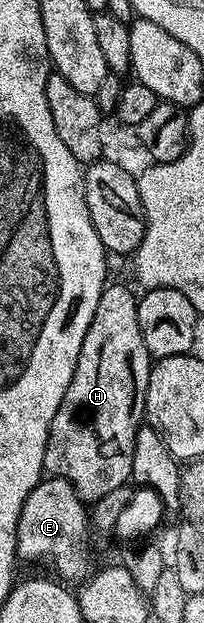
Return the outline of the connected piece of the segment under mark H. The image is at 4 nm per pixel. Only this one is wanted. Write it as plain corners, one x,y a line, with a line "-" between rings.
114,284
104,286
101,300
97,300
97,312
81,344
81,356
77,356
73,380
49,428
49,440
43,461
44,471
48,475
66,480
88,504
109,497
114,490
121,489
131,478
135,433
139,431
145,418
143,401
153,365
151,353
145,348
145,340
141,336
141,324
137,320
138,307
137,294
129,287

